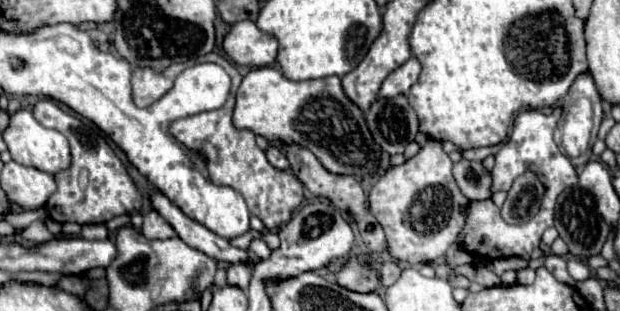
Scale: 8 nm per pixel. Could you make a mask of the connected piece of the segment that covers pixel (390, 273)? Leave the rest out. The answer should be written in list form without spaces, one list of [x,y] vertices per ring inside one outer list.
[[[383,263],[383,265],[381,265],[381,283],[383,283],[385,287],[393,285],[393,283],[399,279],[401,271],[403,271],[403,269],[401,269],[397,263]]]

